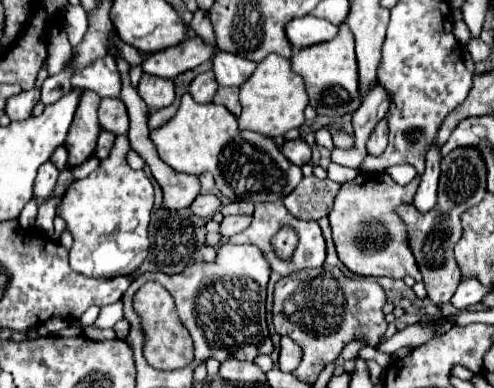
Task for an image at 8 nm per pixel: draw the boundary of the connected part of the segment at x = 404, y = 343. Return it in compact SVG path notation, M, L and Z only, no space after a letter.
M408 325L402 331L398 331L392 339L382 341L378 351L392 355L400 347L418 347L418 345L428 343L432 337L434 337L434 329L424 329L424 327L418 327L418 325Z

